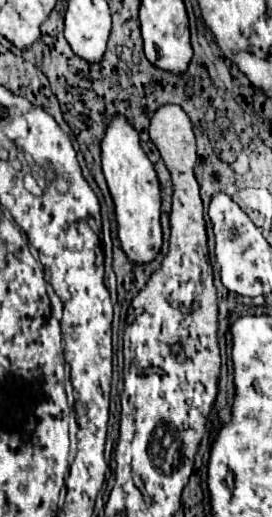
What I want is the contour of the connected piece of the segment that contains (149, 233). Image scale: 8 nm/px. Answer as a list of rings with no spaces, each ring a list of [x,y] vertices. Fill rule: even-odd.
[[[113,115],[107,123],[105,137],[101,141],[101,163],[103,175],[107,179],[111,197],[115,201],[115,217],[119,227],[121,247],[127,257],[135,263],[149,263],[157,257],[163,233],[161,233],[161,187],[153,163],[149,161],[147,153],[141,149],[139,133],[131,125],[125,115]]]

